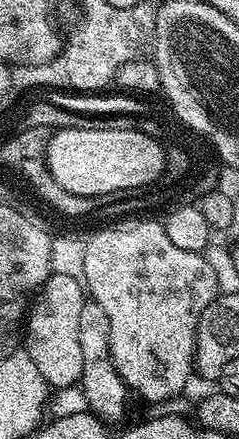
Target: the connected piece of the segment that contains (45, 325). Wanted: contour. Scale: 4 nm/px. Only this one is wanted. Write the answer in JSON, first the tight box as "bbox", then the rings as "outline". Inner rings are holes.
{"bbox":[23,273,87,388],"outline":[[[53,273],[36,292],[35,298],[28,308],[27,318],[23,323],[23,350],[31,357],[31,361],[35,361],[39,373],[43,373],[50,388],[75,387],[80,384],[83,373],[83,353],[79,346],[79,312],[86,301],[87,291],[80,278]]]}

